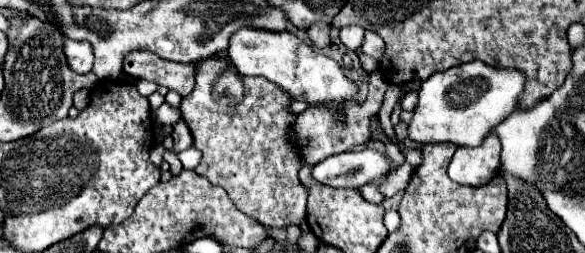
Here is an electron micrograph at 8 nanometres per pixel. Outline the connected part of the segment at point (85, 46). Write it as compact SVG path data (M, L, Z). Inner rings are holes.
M65 39L65 53L67 53L67 61L71 65L71 69L75 73L89 73L93 69L93 47L87 41L73 41L73 39Z

